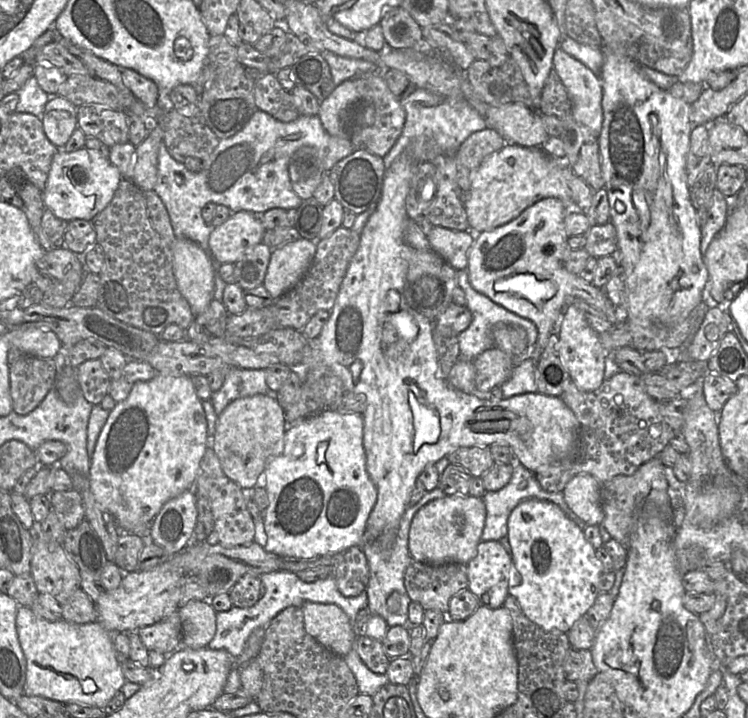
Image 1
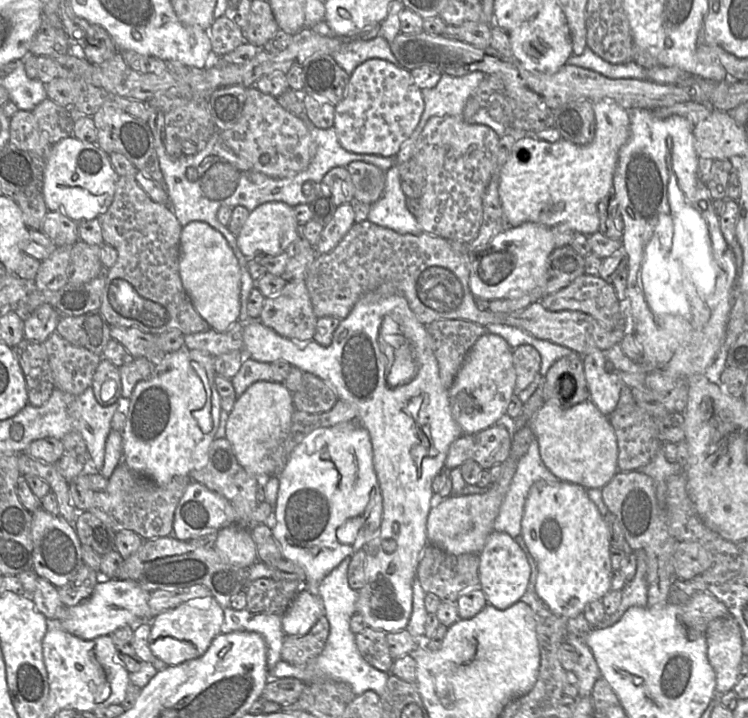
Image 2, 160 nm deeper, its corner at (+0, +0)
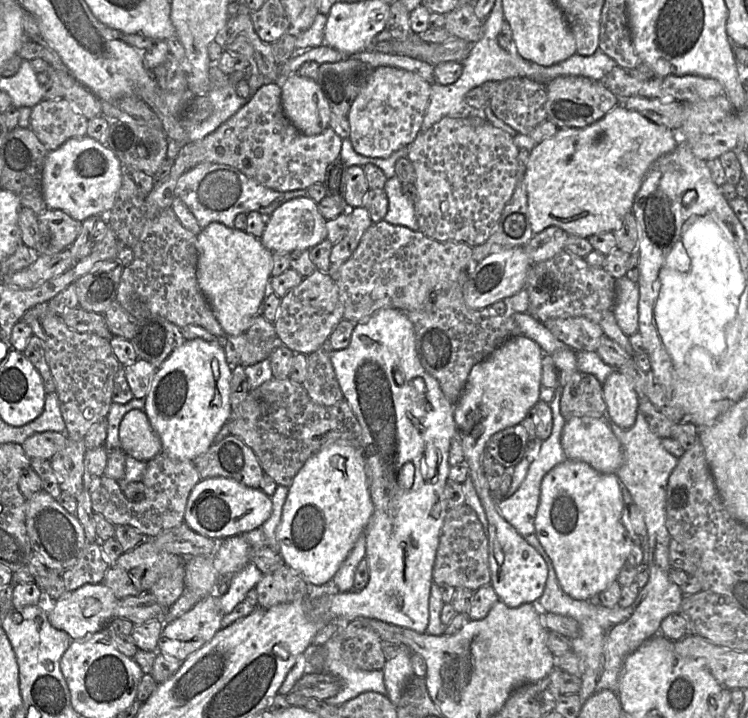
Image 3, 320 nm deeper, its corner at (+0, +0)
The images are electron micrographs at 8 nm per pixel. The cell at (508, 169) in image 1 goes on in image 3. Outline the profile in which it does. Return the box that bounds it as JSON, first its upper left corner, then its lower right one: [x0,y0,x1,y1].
[524,104,679,238]

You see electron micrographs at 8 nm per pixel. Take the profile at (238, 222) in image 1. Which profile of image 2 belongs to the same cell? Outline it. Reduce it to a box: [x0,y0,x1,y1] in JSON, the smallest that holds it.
[236,202,299,259]

